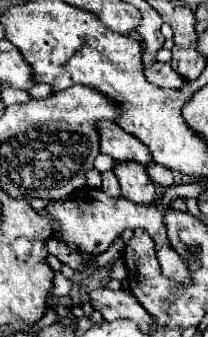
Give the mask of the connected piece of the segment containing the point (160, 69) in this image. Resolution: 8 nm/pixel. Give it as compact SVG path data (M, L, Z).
M153 63L151 67L145 67L145 77L149 83L157 85L157 87L165 87L165 89L179 89L185 81L179 73L175 73L171 69L169 63Z

